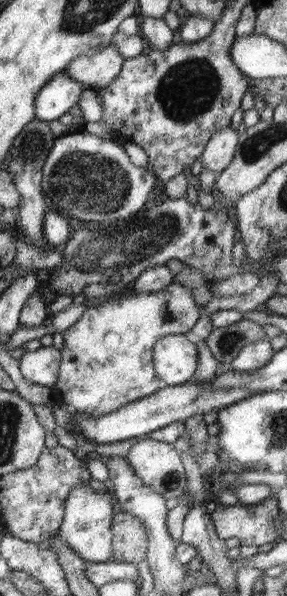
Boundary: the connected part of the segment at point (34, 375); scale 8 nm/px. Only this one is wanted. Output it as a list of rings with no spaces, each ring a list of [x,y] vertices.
[[[53,345],[25,352],[19,359],[22,376],[33,383],[52,388],[58,380],[60,358],[60,350]]]

